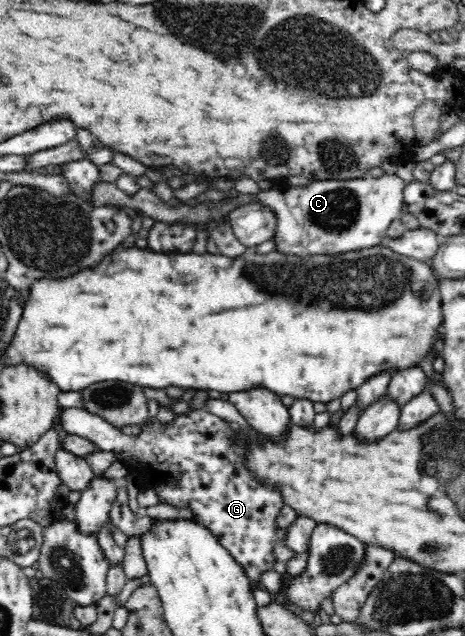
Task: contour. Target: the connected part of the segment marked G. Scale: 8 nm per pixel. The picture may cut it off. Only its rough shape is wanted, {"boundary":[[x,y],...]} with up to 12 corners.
{"boundary":[[84,408],[57,425],[168,472],[157,504],[217,536],[254,587],[278,561],[278,487],[202,408],[124,434]]}

